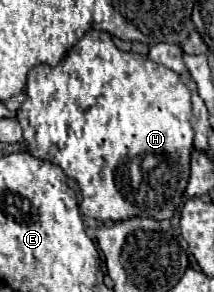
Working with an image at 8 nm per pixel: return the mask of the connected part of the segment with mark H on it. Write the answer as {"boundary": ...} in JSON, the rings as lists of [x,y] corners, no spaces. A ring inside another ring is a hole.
{"boundary":[[[93,28],[93,30],[85,32],[85,36],[67,52],[67,56],[57,66],[49,66],[49,64],[35,66],[28,74],[25,94],[27,94],[27,98],[21,104],[21,108],[17,110],[17,120],[23,128],[25,146],[35,158],[49,160],[49,162],[61,166],[65,176],[77,180],[81,196],[83,196],[83,200],[79,204],[83,216],[95,218],[97,222],[119,222],[119,220],[129,220],[129,218],[135,218],[135,216],[155,218],[155,220],[169,220],[175,214],[175,210],[179,208],[179,204],[183,200],[187,182],[189,182],[189,156],[191,156],[191,150],[193,150],[193,128],[191,128],[191,122],[189,122],[189,118],[191,118],[191,92],[183,84],[183,80],[177,72],[165,68],[163,64],[153,62],[145,54],[119,50],[113,44],[109,32]],[[37,138],[43,144],[43,150],[35,150],[35,140]]]}

